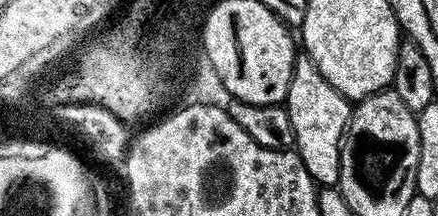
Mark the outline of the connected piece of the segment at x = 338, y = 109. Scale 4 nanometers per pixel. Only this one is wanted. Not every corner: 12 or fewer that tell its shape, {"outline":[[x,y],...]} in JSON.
{"outline":[[309,57],[284,107],[315,186],[337,186],[351,102]]}

